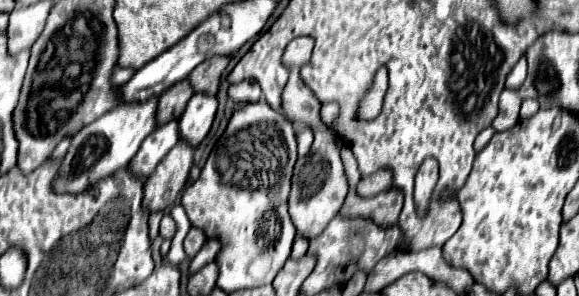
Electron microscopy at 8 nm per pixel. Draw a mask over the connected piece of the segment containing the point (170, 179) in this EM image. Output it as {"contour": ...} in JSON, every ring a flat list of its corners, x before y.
{"contour":[[186,141,174,145,146,181,144,207,152,213,170,209,190,179,192,163,194,147,190,147]]}

